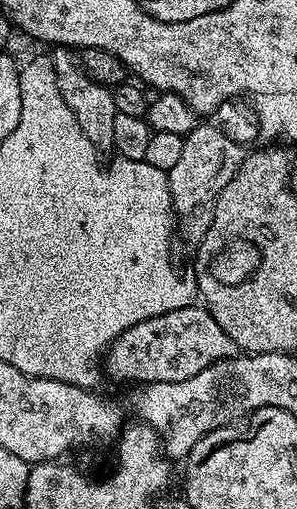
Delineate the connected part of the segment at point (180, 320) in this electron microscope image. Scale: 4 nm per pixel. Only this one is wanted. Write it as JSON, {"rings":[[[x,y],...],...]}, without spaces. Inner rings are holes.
{"rings":[[[191,303],[179,311],[167,311],[167,315],[139,323],[116,337],[103,358],[103,369],[121,381],[182,381],[237,352],[237,345],[215,323],[209,310]]]}

